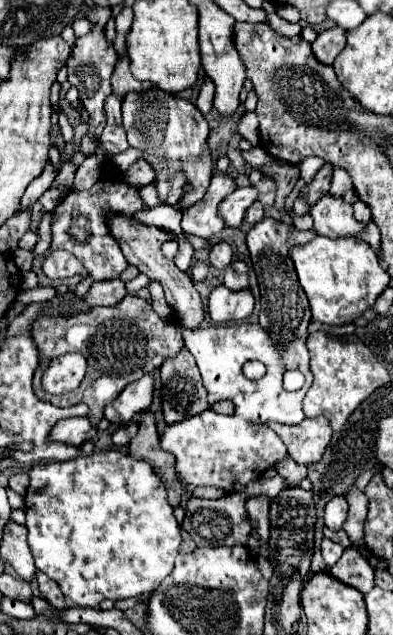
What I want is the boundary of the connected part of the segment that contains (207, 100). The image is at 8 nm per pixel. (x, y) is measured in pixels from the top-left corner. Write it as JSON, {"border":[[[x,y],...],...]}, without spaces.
{"border":[[[205,78],[205,84],[203,84],[203,88],[201,88],[201,92],[199,92],[199,100],[197,100],[197,108],[207,116],[207,114],[211,114],[213,112],[213,92],[215,92],[215,88],[213,88],[213,82],[209,80],[209,78]]]}

